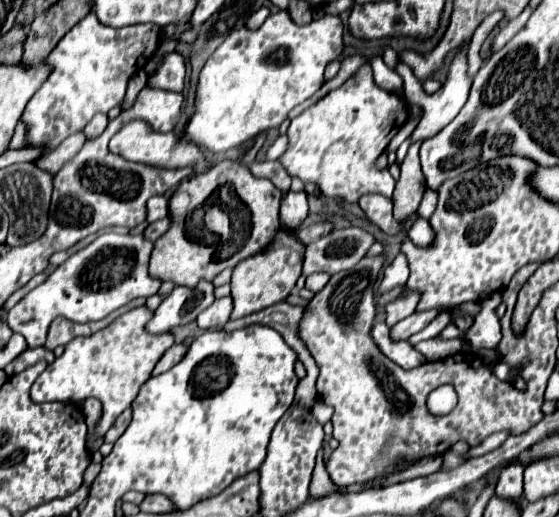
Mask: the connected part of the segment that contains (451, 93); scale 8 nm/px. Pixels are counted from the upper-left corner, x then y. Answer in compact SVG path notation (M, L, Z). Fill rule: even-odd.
M462 48L462 52L454 58L454 62L450 64L448 68L448 78L446 82L442 84L442 88L434 94L426 94L422 88L416 88L416 78L412 76L412 72L408 70L406 64L398 62L396 66L396 72L404 78L404 98L410 102L410 104L416 104L424 110L424 116L420 120L420 124L414 128L412 136L410 136L410 142L424 142L428 138L432 138L434 134L438 134L450 120L456 118L456 114L460 112L460 108L466 104L466 98L468 98L468 90L470 90L470 78L466 76L466 48Z

